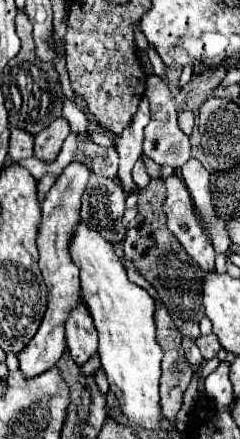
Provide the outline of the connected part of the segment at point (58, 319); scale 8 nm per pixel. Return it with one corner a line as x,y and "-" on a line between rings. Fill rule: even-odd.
73,160
57,178
57,182
47,192
45,200
41,202
41,224
37,234
37,246
39,246
39,268
43,274
43,280
47,284
47,312
45,318
33,336
33,340
19,352
19,368
27,378
33,378
49,368
55,366
55,362
65,352
65,320
69,316
69,310
73,310
73,304
77,304
79,298
79,270
77,264
73,264
69,244
73,240
73,234
77,230
79,212
81,212
81,194
87,186
87,180
91,176
91,168
83,162

